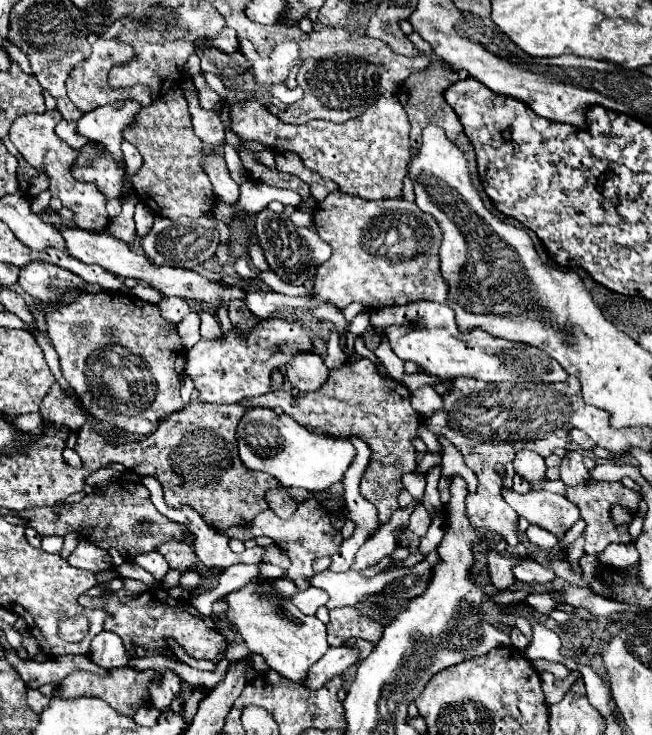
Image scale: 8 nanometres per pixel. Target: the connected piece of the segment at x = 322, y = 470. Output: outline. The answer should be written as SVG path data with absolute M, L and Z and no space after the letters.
M271 408L249 410L237 426L239 458L249 470L267 472L283 486L305 488L311 492L327 490L339 484L355 460L355 448L347 438L309 430L287 414L275 414Z

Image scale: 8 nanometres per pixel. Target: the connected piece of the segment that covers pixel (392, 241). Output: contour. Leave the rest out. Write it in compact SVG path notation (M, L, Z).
M337 190L317 204L313 222L317 234L333 248L331 258L317 266L315 300L285 298L277 292L253 292L245 302L257 318L271 318L281 306L305 310L321 302L331 302L337 308L345 308L351 302L361 302L365 308L383 308L417 300L445 302L447 286L439 272L441 232L429 214L423 212L421 216L415 202L405 202L403 198L365 202Z

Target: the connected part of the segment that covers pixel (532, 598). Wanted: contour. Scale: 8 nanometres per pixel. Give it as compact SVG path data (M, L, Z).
M529 594L527 604L531 608L535 608L539 614L549 614L551 610L555 610L555 600L549 594Z

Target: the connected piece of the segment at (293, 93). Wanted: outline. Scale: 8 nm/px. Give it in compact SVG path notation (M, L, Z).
M281 84L281 86L275 86L273 90L271 90L271 94L275 96L275 98L279 98L281 102L285 102L285 104L293 104L293 102L297 102L301 96L303 96L303 90L297 86L297 88L289 88L289 86L285 86L285 84Z

